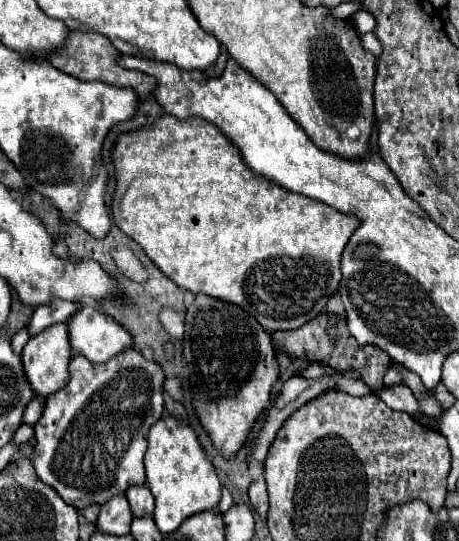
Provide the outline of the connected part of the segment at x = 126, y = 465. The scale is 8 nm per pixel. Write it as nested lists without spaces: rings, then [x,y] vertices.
[[[129,348],[105,364],[93,364],[77,354],[71,360],[71,380],[65,388],[47,396],[43,416],[35,424],[37,446],[33,450],[33,466],[43,482],[53,486],[61,498],[77,510],[89,504],[103,504],[123,494],[129,486],[145,484],[143,456],[147,452],[147,432],[163,414],[163,380],[165,374],[157,362],[145,360],[139,350]]]

